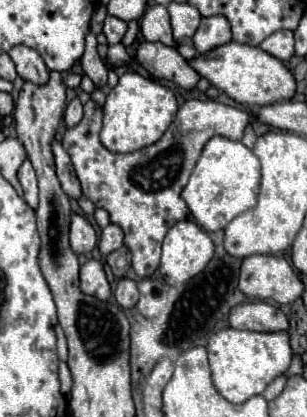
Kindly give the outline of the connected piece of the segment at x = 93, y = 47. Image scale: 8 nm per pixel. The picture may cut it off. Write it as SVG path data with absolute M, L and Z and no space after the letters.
M90 32L86 36L86 52L82 56L82 68L84 68L84 74L90 76L90 80L94 82L96 88L102 88L106 84L106 64L100 60L97 52L97 38Z

